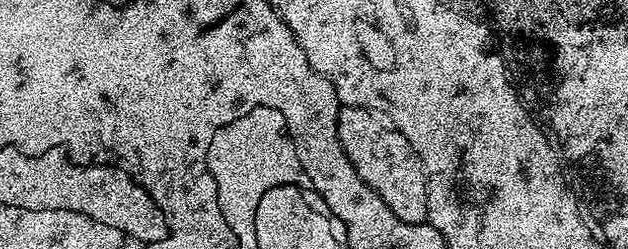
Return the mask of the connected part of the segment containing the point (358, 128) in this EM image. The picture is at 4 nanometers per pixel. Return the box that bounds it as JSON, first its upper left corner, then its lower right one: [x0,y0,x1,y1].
[337,107,427,224]

